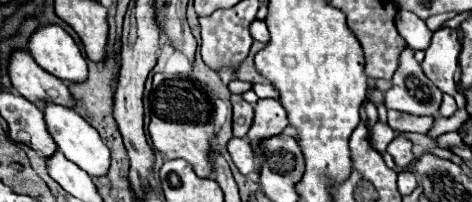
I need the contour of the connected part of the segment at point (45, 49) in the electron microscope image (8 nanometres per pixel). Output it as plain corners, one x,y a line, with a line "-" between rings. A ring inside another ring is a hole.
56,24
32,34
30,54
40,68
60,80
80,84
88,78
86,60
80,54
80,48
70,34

